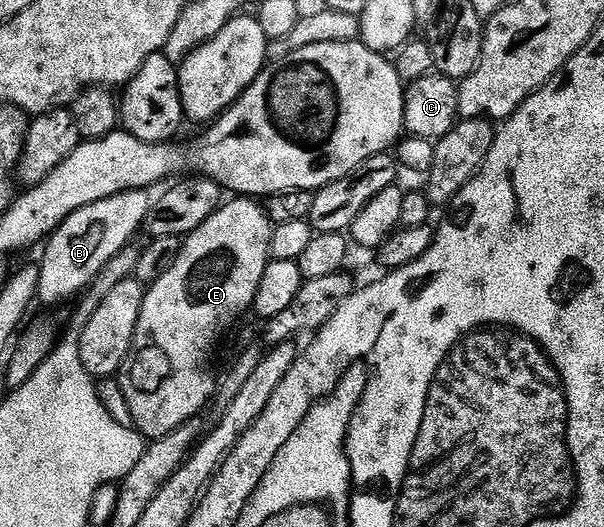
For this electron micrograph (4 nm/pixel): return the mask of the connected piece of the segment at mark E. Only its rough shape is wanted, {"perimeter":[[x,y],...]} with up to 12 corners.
{"perimeter":[[223,202],[149,284],[122,395],[159,439],[216,394],[274,227]]}

